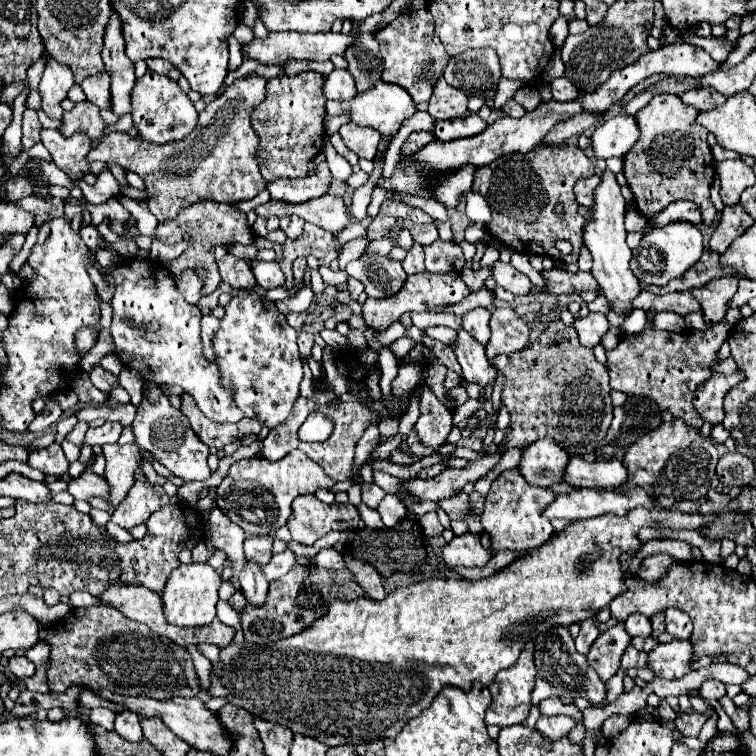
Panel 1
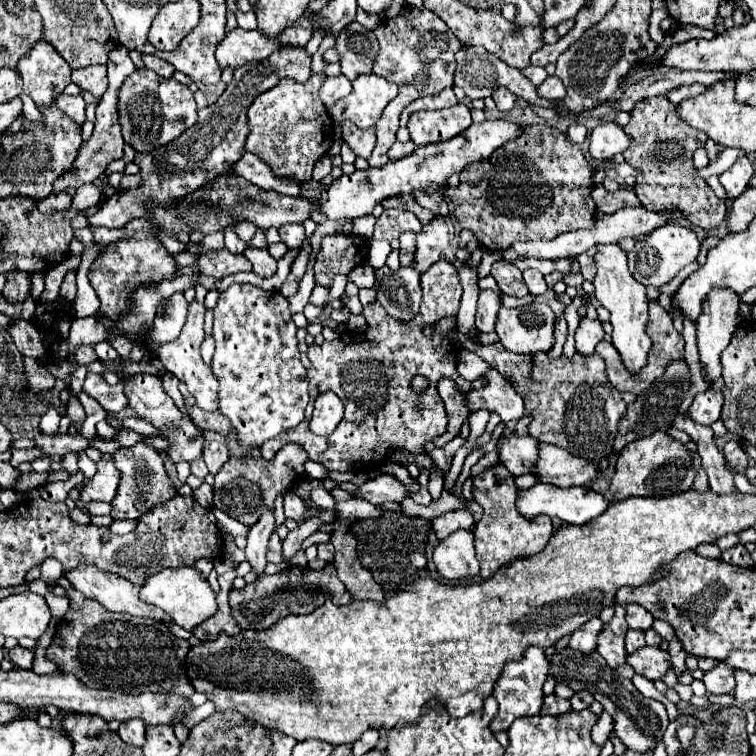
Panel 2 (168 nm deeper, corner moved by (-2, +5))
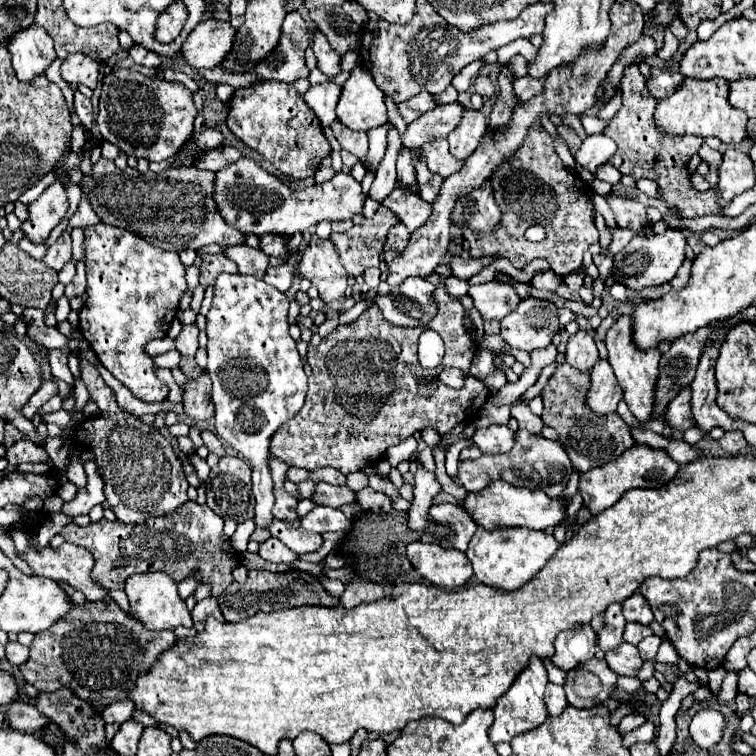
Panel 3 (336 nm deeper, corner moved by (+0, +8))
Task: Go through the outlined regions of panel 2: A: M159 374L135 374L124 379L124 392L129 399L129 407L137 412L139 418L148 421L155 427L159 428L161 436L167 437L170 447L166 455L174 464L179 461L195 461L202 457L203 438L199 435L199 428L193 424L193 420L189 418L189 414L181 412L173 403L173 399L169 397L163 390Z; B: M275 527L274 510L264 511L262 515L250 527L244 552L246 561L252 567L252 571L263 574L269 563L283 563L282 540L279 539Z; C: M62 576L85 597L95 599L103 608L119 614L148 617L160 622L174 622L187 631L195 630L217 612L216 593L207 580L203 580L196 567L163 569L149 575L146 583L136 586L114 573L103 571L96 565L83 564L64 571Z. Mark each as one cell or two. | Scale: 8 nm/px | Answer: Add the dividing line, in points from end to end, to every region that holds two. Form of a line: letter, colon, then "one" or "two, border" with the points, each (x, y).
A: one
B: two, border (274, 531), (267, 541), (265, 554), (267, 562)
C: two, border (140, 586), (138, 596), (145, 602), (160, 608), (172, 621)

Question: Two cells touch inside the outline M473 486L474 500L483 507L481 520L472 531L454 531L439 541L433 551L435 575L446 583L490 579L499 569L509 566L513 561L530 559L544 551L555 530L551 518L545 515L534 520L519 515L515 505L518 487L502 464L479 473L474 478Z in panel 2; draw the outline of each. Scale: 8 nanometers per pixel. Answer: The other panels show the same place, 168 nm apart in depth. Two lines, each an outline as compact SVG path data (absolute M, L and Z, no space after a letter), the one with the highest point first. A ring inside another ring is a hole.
M499 463L479 473L474 478L473 486L474 500L483 507L481 520L472 530L476 557L480 563L479 579L490 579L513 561L530 559L545 550L555 530L551 518L541 515L530 520L519 515L515 505L518 487L506 467Z
M454 531L439 541L433 551L435 575L446 583L475 581L480 576L472 531Z

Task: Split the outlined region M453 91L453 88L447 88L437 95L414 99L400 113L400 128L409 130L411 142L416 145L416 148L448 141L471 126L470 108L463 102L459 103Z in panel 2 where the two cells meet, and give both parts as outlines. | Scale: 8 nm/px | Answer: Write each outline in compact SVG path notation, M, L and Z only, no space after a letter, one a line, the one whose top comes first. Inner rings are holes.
M447 88L433 96L423 96L414 99L407 108L400 113L400 128L405 129L413 112L421 110L439 110L457 105L457 97L453 93L453 88Z
M463 102L446 109L413 112L406 125L416 148L448 141L472 124L470 108Z

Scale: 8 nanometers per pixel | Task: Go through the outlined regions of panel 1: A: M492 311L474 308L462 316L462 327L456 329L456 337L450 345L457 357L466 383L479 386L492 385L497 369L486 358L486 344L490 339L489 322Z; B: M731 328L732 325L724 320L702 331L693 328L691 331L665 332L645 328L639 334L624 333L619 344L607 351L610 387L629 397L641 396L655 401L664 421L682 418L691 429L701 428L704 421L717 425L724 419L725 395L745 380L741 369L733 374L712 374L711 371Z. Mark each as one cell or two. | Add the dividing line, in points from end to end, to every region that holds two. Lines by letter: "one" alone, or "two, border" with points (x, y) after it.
A: two, border (462, 327), (474, 338), (485, 347)
B: two, border (711, 373), (696, 387), (692, 400), (694, 408), (704, 420)

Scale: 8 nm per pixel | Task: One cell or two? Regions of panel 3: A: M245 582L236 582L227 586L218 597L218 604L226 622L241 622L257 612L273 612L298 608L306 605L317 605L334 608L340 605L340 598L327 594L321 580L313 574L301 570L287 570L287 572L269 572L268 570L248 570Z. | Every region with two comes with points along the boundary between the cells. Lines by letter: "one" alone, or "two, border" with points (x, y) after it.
A: one

